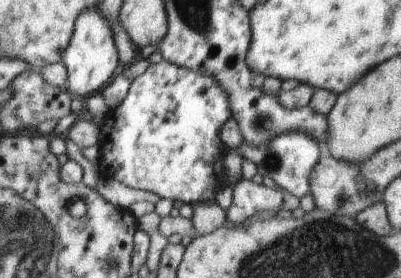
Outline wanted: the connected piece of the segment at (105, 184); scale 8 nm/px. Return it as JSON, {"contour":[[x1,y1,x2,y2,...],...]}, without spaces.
{"contour":[[101,174,97,190,98,194,102,195,109,203,123,209,129,209,134,202,147,201,156,204,161,199,154,192,133,189,114,178,106,179]]}

